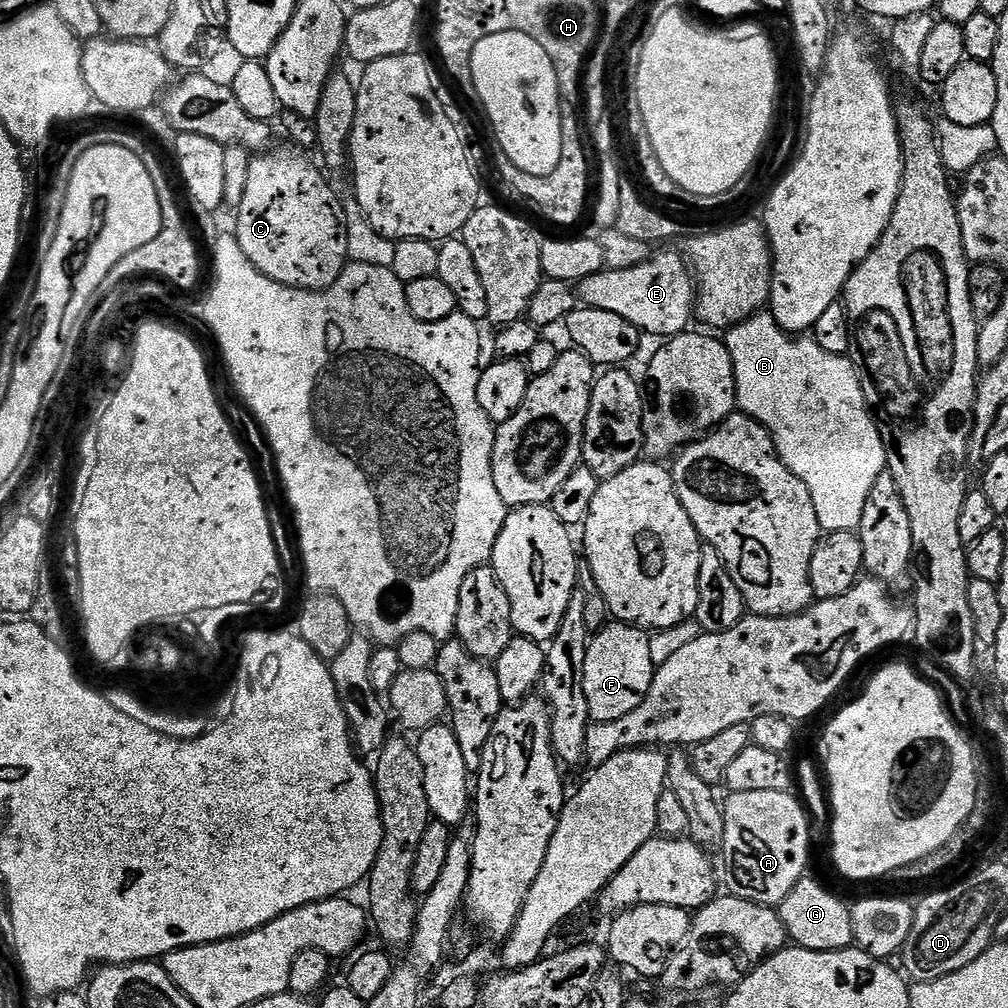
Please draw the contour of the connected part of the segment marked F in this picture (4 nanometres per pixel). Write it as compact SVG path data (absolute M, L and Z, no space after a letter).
M609 622L589 639L582 690L586 690L588 714L595 723L626 718L630 710L642 706L642 698L646 698L657 669L650 658L648 637L649 633L635 624Z

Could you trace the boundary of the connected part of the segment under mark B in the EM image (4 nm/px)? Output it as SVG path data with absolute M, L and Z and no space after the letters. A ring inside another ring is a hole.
M761 310L746 318L741 324L735 324L733 328L727 329L723 333L724 345L728 348L728 353L734 366L734 378L736 379L736 407L743 415L754 418L761 426L772 435L772 441L776 447L776 452L780 455L780 461L785 464L791 472L799 478L810 490L810 498L814 498L814 510L818 514L818 522L825 533L829 532L856 532L862 522L862 510L866 510L866 498L870 498L870 486L886 470L888 462L888 450L882 437L880 437L880 425L876 422L876 417L870 411L860 375L856 373L856 366L848 356L838 354L826 354L822 346L808 334L793 334L782 330L778 322L772 317L771 311Z

